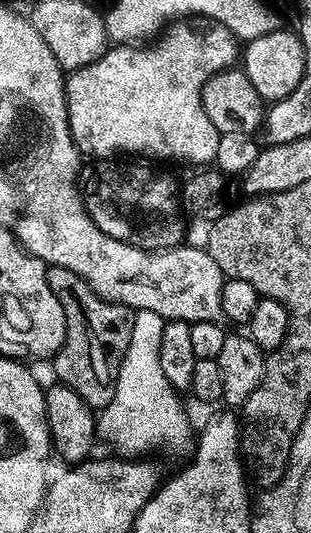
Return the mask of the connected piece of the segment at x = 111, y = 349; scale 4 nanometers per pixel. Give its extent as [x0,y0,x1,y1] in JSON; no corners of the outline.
[45,265,134,410]

